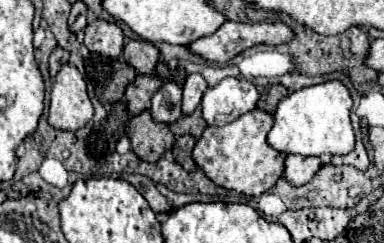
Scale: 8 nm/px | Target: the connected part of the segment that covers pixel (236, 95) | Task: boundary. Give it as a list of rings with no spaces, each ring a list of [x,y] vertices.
[[[226,77],[216,87],[208,87],[202,97],[202,117],[208,125],[220,127],[252,111],[258,101],[256,87],[246,79]]]

